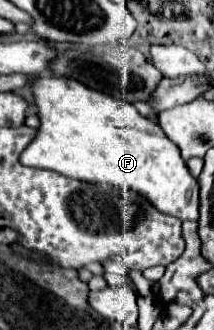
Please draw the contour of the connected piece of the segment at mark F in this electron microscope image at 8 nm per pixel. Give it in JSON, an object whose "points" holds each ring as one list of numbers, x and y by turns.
{"points":[[54,73,36,77,32,83,32,93,38,107,40,125,34,141,20,155,22,165,50,169,80,181,108,183,118,189,134,189,162,213,180,217,182,221,198,221,198,181,190,175,180,149,164,135,158,123,142,117,134,105,118,97,108,97,106,93,80,85,80,81,72,81,70,77,60,77]]}

